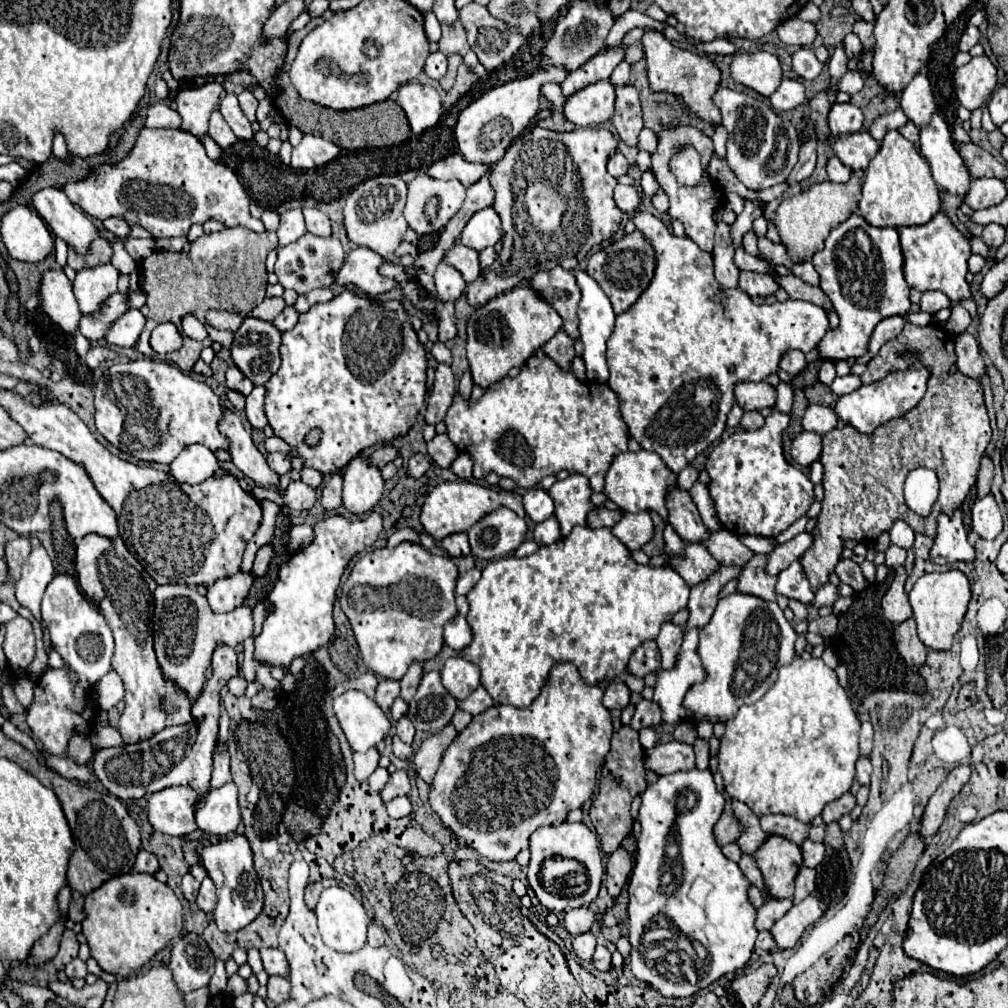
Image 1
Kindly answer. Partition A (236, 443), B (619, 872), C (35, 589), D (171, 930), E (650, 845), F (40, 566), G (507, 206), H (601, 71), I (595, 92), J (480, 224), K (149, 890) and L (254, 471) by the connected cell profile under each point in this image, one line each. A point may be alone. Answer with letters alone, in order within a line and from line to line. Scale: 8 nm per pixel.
A L
B
C F
D K
E
G
H
I
J

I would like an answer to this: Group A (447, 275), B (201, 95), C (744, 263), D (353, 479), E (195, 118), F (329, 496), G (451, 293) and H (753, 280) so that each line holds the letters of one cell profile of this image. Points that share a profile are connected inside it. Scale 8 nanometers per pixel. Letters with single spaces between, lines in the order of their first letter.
A G
B E
C
D
F
H

